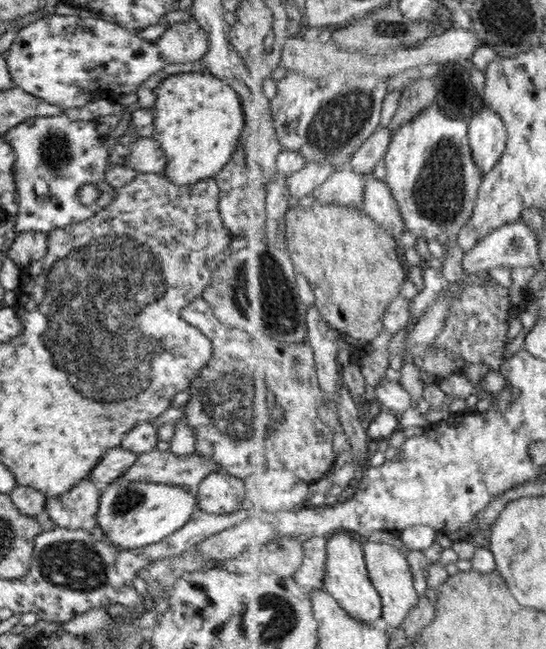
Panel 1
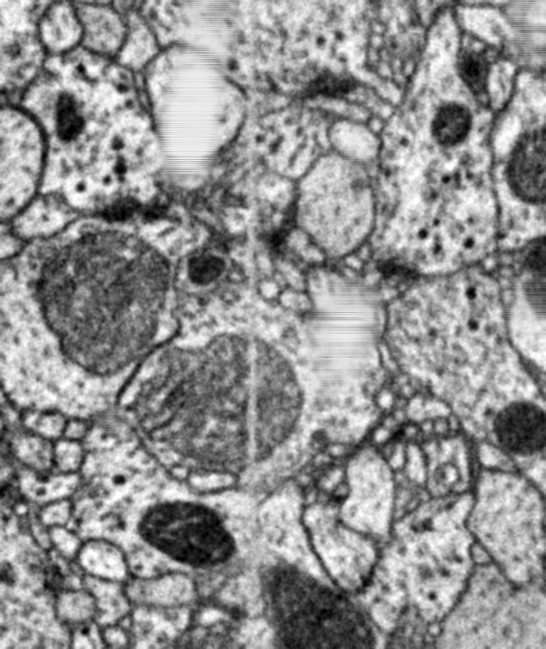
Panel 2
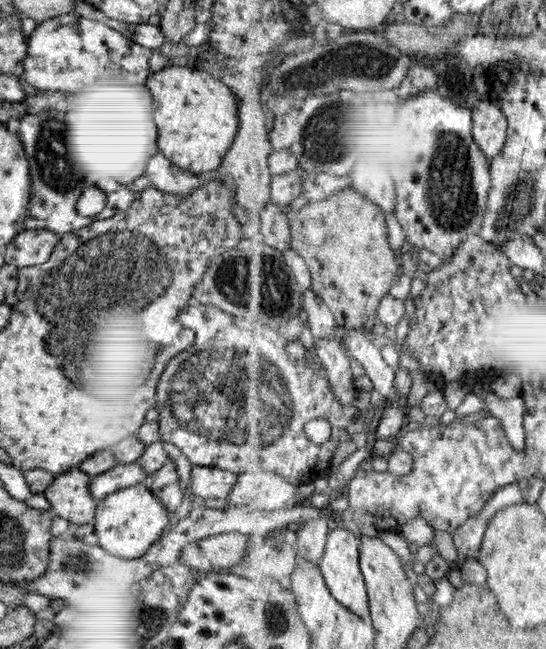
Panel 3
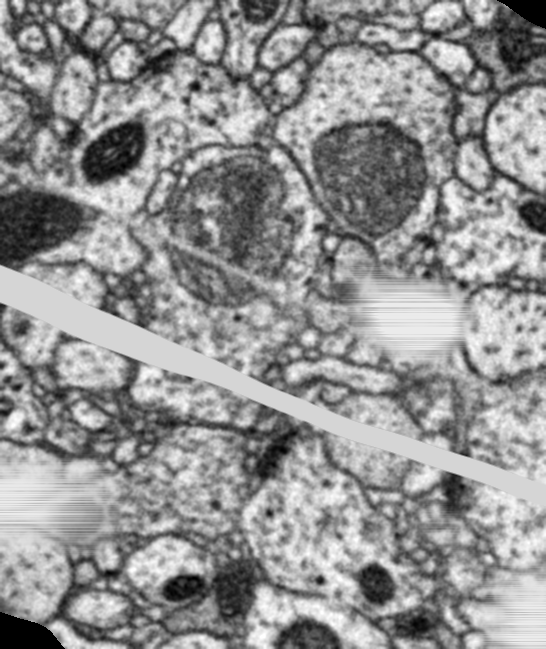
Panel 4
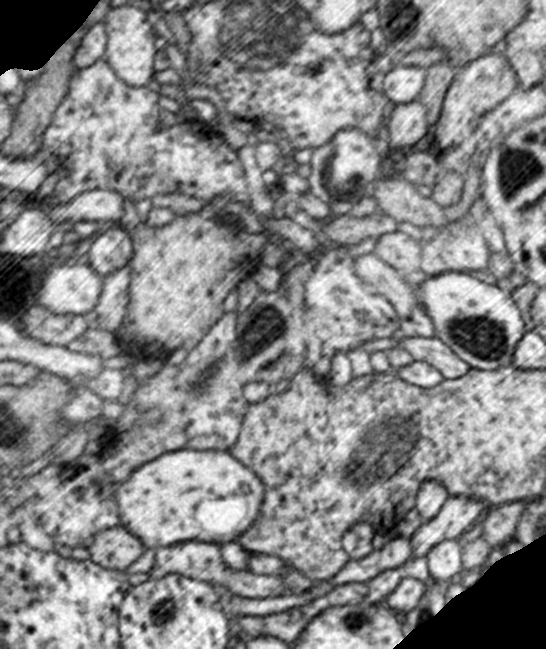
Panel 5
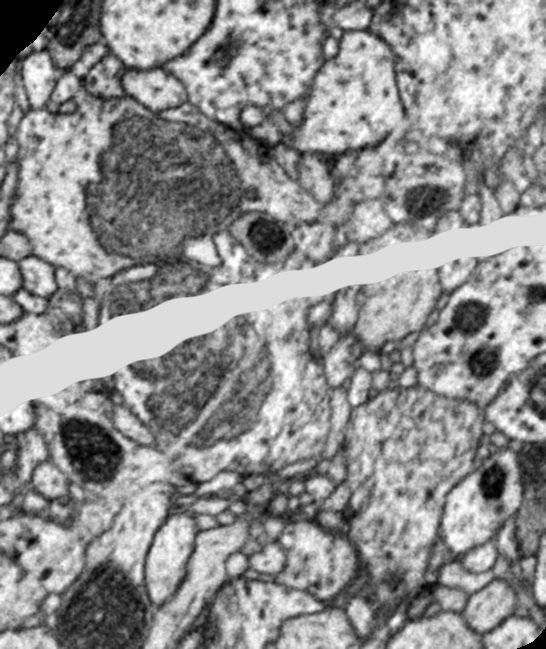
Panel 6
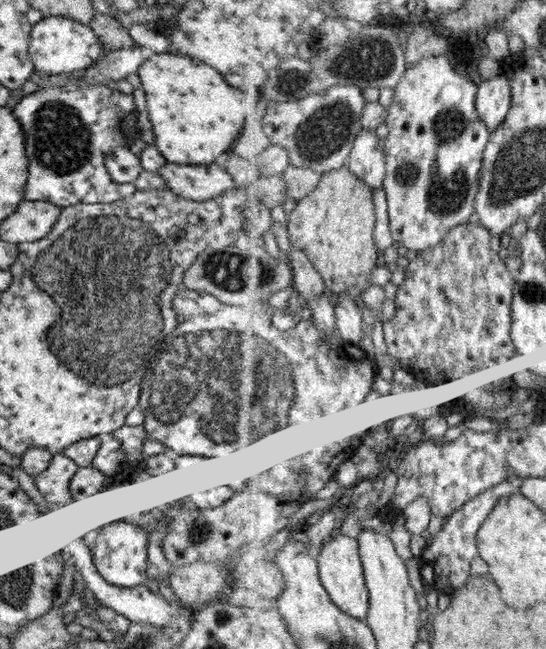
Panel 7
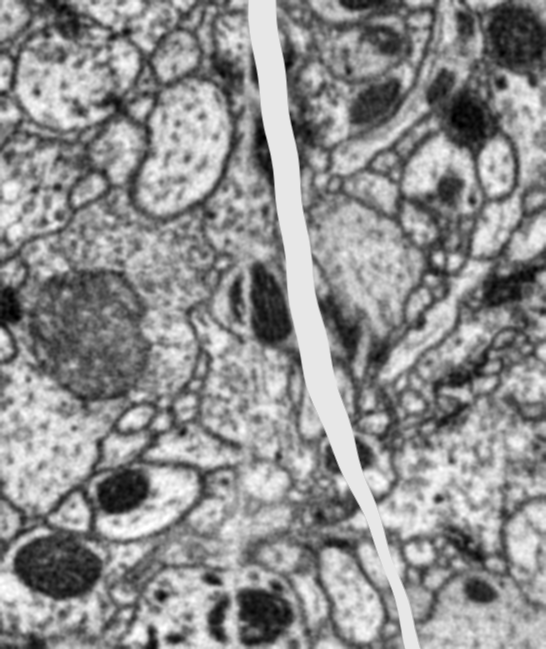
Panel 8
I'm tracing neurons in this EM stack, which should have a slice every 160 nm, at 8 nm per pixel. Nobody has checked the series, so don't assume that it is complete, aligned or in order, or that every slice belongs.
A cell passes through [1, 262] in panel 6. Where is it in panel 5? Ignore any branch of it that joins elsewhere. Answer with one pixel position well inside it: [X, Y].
[532, 354]

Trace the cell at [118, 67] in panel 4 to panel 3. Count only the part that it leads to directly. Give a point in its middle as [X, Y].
[127, 523]

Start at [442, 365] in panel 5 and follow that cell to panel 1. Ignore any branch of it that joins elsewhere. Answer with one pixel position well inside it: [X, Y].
[116, 461]

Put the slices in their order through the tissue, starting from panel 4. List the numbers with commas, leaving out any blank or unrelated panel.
4, 2, 6, 7, 3, 1, 8, 5

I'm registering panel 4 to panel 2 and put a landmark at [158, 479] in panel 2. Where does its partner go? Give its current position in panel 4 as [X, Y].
[181, 148]

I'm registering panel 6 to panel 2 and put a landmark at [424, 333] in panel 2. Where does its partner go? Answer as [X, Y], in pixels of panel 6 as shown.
[383, 434]

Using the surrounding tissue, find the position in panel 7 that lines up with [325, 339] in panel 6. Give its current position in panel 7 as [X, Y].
[306, 292]

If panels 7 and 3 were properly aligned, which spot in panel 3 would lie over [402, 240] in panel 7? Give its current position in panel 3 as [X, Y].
[410, 254]

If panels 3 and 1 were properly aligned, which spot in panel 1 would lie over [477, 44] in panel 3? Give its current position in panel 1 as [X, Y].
[482, 32]

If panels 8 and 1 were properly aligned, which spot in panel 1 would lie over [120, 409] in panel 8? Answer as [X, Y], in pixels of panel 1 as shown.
[131, 414]

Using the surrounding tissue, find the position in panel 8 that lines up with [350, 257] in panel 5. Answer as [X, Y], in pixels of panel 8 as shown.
[284, 432]

